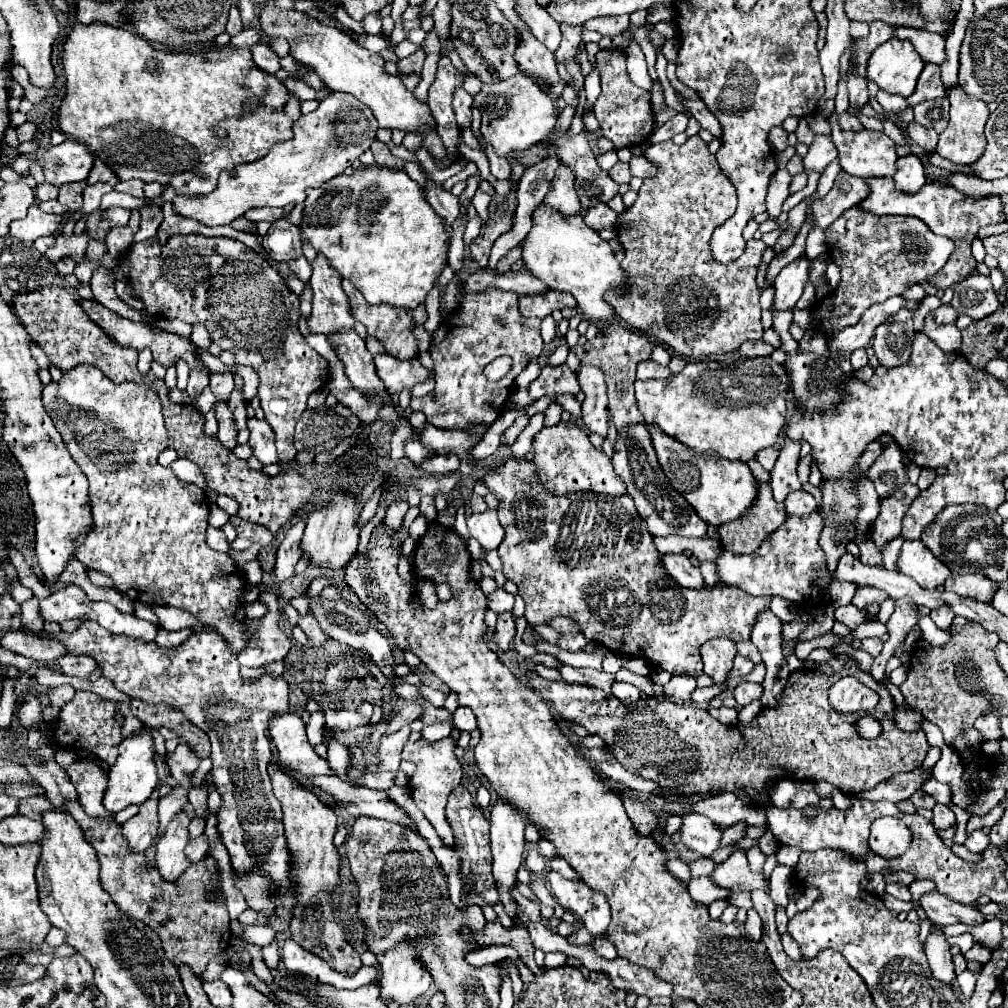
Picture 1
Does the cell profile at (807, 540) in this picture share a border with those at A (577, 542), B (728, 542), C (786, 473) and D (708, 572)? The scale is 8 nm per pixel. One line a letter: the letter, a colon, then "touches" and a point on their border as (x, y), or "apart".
A: touches (762, 595)
B: touches (761, 542)
C: apart
D: touches (717, 572)

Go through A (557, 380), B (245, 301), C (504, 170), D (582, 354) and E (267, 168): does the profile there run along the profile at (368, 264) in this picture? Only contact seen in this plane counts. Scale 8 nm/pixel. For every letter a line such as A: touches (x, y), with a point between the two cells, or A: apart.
A: apart
B: apart
C: apart
D: apart
E: touches (320, 185)

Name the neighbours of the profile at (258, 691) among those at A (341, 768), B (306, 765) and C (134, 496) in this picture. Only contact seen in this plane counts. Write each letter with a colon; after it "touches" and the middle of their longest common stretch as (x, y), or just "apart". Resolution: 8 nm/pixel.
A: apart
B: touches (269, 726)
C: touches (227, 641)

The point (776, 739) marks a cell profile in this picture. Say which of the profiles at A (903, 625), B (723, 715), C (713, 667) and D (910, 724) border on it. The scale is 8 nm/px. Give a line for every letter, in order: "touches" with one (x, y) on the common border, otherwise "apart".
A: touches (873, 677)
B: touches (718, 721)
C: apart
D: touches (901, 728)

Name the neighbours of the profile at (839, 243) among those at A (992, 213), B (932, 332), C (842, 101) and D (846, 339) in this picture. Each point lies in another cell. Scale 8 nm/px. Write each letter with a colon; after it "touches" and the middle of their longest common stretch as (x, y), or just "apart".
A: touches (925, 225)
B: apart
C: apart
D: touches (863, 313)

